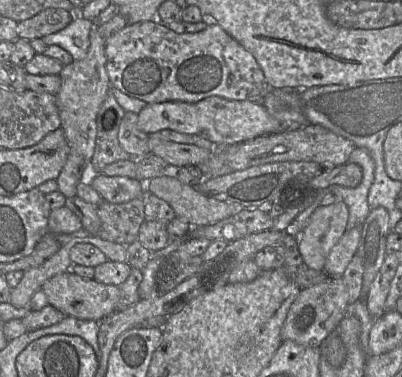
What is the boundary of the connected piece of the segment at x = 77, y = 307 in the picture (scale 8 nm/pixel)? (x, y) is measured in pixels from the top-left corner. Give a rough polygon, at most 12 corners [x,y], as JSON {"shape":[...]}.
{"shape":[[71,270],[41,291],[65,316],[97,322],[118,311],[118,286]]}

